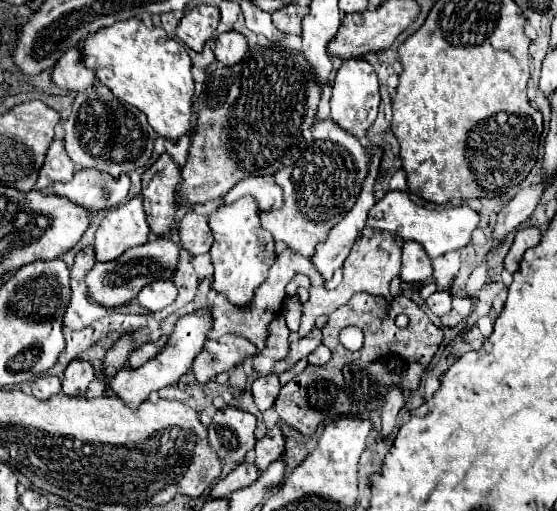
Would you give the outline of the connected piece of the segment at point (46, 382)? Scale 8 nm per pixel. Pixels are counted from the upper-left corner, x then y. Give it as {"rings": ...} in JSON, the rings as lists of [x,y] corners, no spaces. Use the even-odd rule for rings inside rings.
{"rings":[[[40,375],[36,381],[30,383],[32,395],[38,399],[48,399],[56,393],[60,393],[60,379],[54,375]]]}

